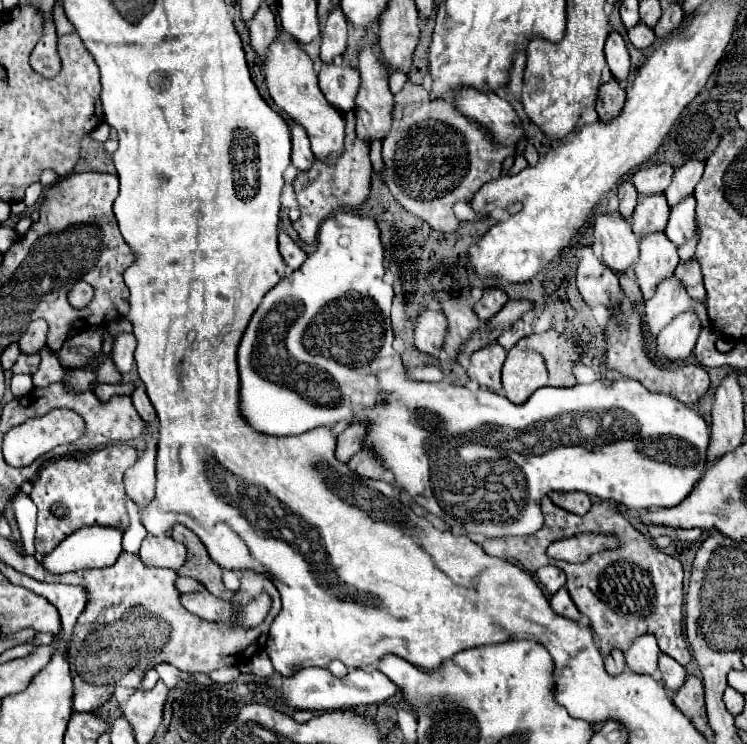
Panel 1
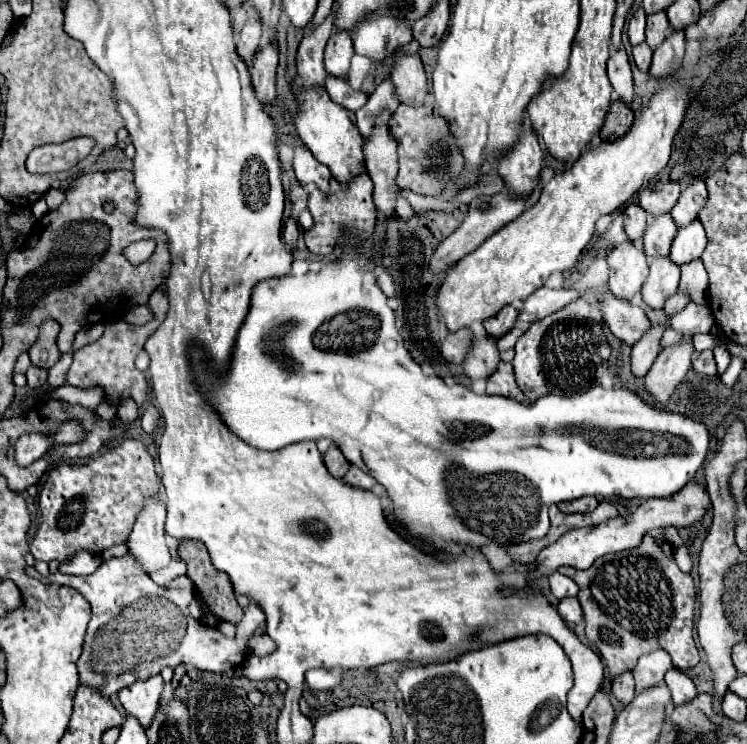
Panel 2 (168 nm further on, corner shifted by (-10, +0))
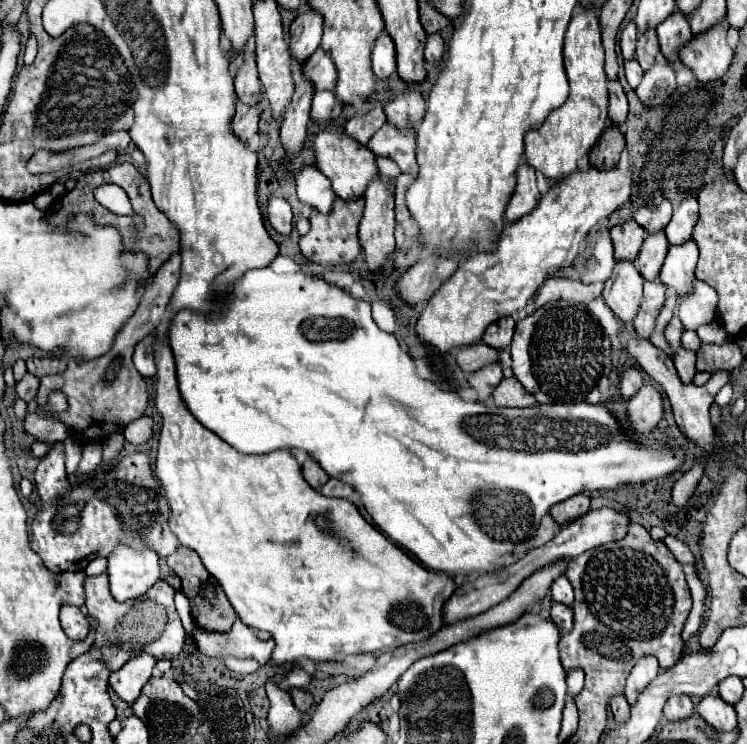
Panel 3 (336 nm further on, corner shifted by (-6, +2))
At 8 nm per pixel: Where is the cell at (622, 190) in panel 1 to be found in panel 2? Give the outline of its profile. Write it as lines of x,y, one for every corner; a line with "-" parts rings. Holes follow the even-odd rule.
632,202
624,208
624,228
626,234
632,242
640,242
644,228
646,228
646,220
648,220
648,212
644,212
644,208
638,202

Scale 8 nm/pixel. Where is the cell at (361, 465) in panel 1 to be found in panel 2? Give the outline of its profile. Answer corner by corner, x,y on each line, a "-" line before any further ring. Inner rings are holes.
352,466
352,468
346,472
344,480
346,480
348,484
360,486
360,488
364,488
364,490
376,490
376,488
380,488
380,484
378,484
368,472
362,472
358,466

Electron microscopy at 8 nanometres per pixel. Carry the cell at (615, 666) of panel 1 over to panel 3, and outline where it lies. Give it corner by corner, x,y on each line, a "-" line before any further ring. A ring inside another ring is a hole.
616,696
610,702
610,708
612,708
616,724
622,724
622,722
626,722
626,718
630,718
630,706
628,706
628,702
626,702
624,696

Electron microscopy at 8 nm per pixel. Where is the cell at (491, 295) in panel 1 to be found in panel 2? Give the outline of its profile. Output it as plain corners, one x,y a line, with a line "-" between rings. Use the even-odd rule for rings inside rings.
506,304
498,314
490,316
490,320
484,322
484,328
490,336
502,336
502,334
506,334
508,330
514,328
516,316
518,316
518,310
510,304

